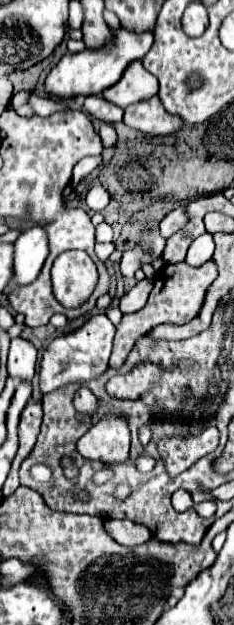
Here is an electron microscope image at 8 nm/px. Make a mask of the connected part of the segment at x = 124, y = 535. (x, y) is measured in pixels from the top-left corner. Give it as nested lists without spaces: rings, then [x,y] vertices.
[[[106,520],[104,526],[112,534],[112,538],[124,546],[144,544],[152,536],[146,526],[130,522],[130,520]]]

